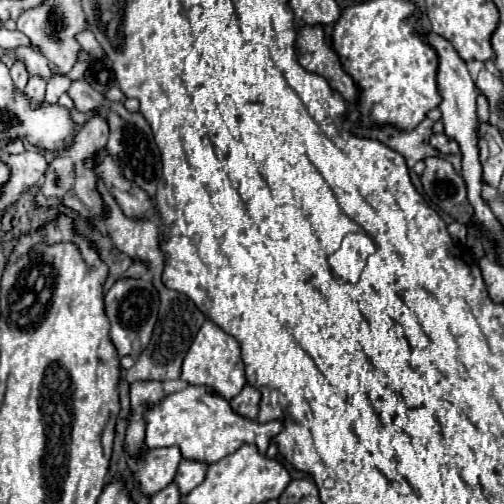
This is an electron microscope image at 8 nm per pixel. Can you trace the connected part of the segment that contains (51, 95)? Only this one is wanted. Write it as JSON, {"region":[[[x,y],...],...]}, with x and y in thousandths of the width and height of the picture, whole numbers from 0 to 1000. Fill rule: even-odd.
{"region":[[[103,151],[93,163],[87,198],[99,206],[113,204],[117,192],[135,181],[141,167],[143,161],[129,151]]]}

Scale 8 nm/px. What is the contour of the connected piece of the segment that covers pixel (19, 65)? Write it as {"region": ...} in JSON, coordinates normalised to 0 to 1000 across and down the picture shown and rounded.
{"region":[[[32,117],[28,121],[28,129],[20,133],[20,145],[24,145],[24,157],[28,157],[28,169],[32,169],[32,177],[48,177],[52,173],[52,161],[56,161],[56,141],[52,141],[52,129],[40,121],[40,117]]]}

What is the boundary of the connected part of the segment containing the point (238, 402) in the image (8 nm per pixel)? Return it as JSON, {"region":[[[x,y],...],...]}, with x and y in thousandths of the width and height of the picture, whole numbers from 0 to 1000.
{"region":[[[484,764],[484,772],[464,788],[456,792],[456,804],[468,819],[492,827],[492,831],[508,831],[512,827],[512,812],[516,812],[516,776],[496,768],[496,764]]]}

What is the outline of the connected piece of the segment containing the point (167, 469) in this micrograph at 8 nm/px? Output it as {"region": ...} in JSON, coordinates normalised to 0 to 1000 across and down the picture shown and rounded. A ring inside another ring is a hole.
{"region":[[[313,887],[298,891],[274,911],[254,907],[254,927],[258,935],[266,935],[278,958],[278,974],[306,982],[345,950],[357,915],[361,899],[353,895],[353,887]]]}

